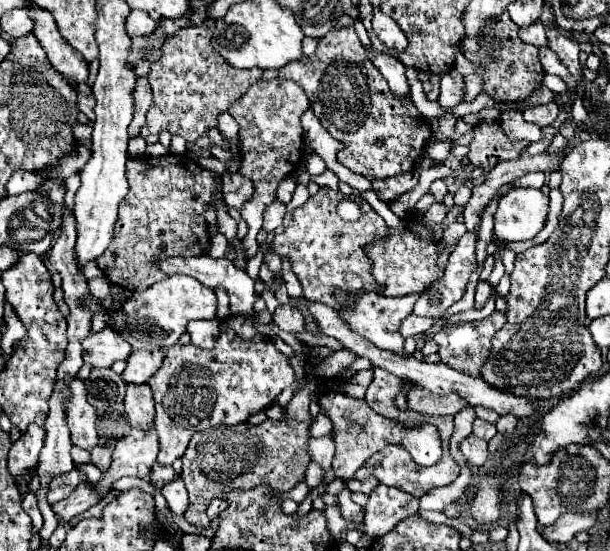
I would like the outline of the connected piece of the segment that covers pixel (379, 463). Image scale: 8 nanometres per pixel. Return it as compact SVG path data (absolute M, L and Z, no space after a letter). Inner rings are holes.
M419 417L419 423L433 423L433 425L439 429L441 447L443 447L443 457L441 457L441 461L439 461L437 465L421 467L421 465L417 465L417 463L411 459L411 455L407 453L405 447L389 443L383 451L377 451L375 455L371 455L371 457L363 463L363 467L355 473L355 479L365 479L365 477L369 477L369 475L373 475L373 477L377 477L379 483L399 487L399 489L403 489L403 491L407 491L407 493L411 493L411 495L415 495L415 497L421 497L423 493L427 493L427 491L433 489L433 487L453 483L455 477L457 477L457 473L459 473L457 463L453 463L453 459L447 455L447 439L451 437L451 431L453 431L453 417ZM451 467L453 467L453 469L451 469ZM449 469L455 471L455 473L449 473Z

